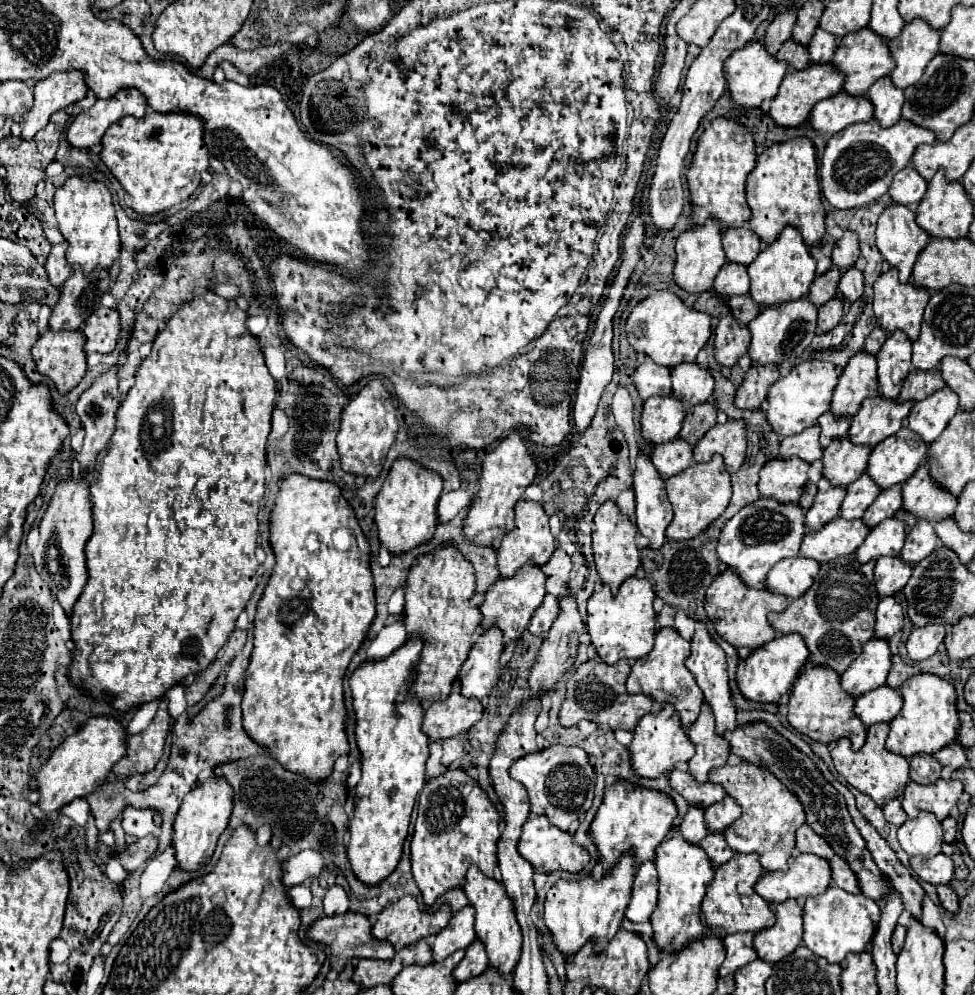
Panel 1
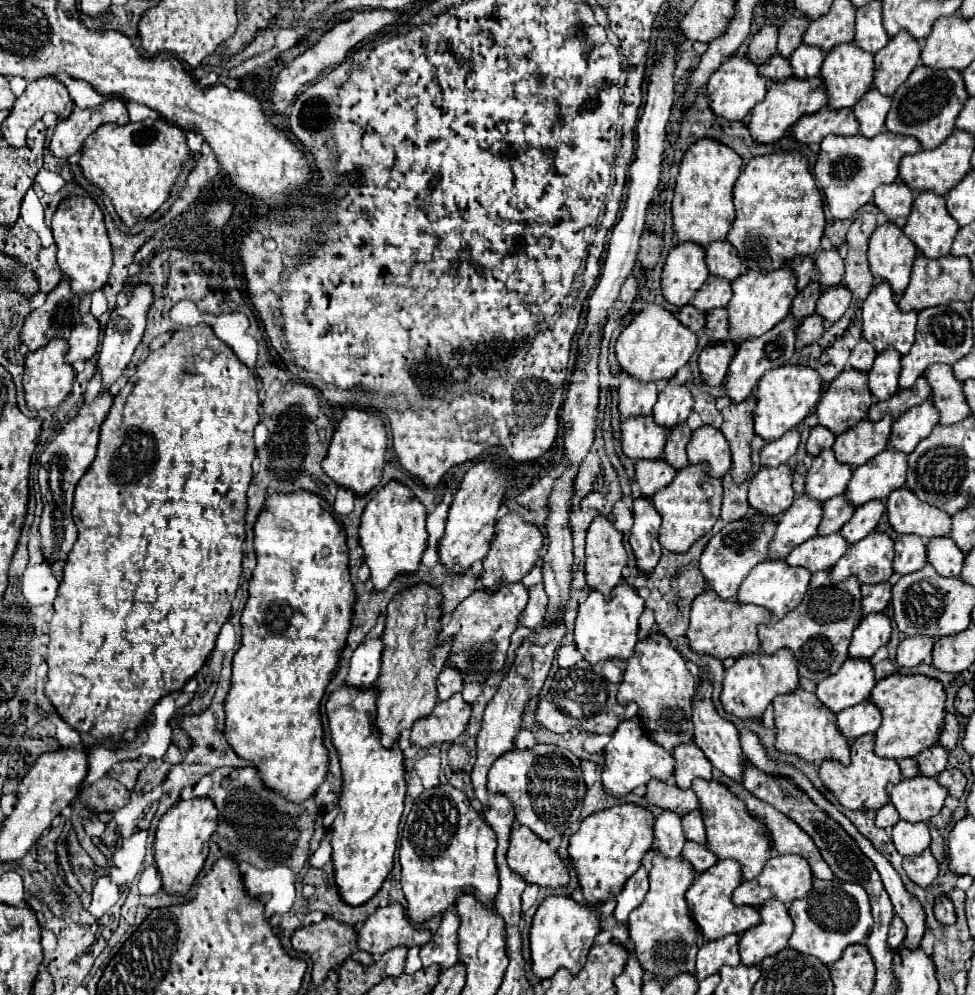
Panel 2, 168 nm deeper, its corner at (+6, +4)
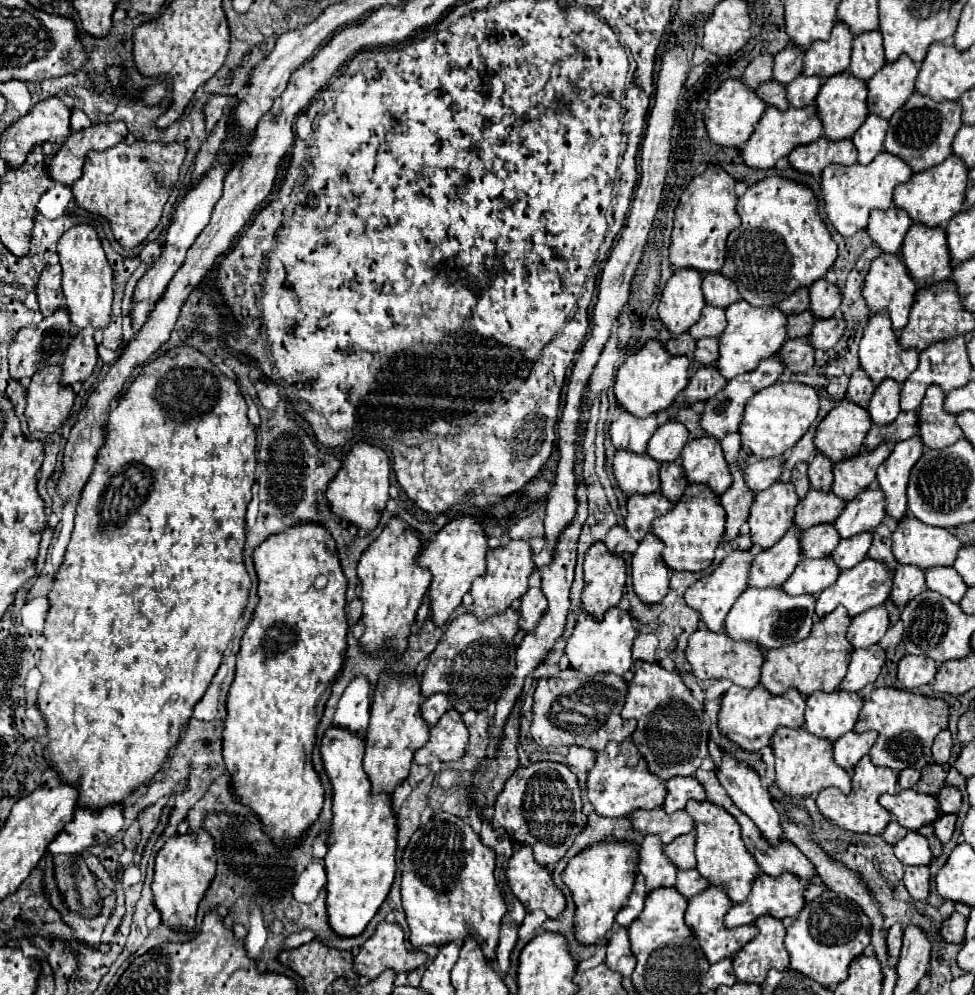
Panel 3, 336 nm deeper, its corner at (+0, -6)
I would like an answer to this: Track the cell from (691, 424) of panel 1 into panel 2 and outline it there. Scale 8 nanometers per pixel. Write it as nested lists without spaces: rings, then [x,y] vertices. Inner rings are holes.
[[[680,423],[680,425],[676,425],[676,427],[670,429],[662,457],[674,469],[684,469],[688,465],[688,459],[686,459],[686,443],[692,437],[692,433],[694,431],[688,427],[688,423]]]

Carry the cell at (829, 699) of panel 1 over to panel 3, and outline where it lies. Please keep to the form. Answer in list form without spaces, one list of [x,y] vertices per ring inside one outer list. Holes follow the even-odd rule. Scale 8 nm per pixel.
[[[778,729],[772,737],[776,757],[776,785],[788,797],[816,797],[826,787],[836,787],[844,795],[850,793],[850,775],[832,759],[832,743],[818,739],[804,729]]]

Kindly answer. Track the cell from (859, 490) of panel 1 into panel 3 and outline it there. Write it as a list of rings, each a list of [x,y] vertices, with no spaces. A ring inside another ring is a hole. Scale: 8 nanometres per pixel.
[[[814,525],[808,531],[802,531],[800,535],[800,547],[802,555],[808,559],[818,559],[830,555],[830,551],[840,543],[840,537],[834,529],[834,525]]]

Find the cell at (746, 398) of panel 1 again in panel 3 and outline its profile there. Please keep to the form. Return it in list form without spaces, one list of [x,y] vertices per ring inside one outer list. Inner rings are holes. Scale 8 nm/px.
[[[740,467],[732,469],[732,477],[734,477],[732,487],[720,497],[720,505],[726,511],[724,541],[732,541],[740,535],[740,529],[748,519],[748,509],[750,509],[752,499],[754,499],[754,493],[750,493],[750,489],[746,487],[746,483],[742,479]]]

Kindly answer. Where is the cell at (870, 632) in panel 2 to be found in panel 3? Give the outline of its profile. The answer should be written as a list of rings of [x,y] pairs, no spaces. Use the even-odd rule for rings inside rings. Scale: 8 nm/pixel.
[[[872,645],[870,649],[856,649],[852,653],[848,673],[838,689],[860,693],[868,683],[876,681],[884,661],[886,661],[886,653],[880,649],[880,645]]]

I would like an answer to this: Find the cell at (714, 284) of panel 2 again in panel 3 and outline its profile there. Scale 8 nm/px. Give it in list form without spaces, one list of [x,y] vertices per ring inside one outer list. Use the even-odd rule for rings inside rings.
[[[706,305],[702,309],[702,317],[700,321],[688,331],[692,335],[692,339],[700,341],[704,337],[718,337],[726,327],[726,315],[724,315],[724,309],[718,309],[718,307],[710,307]]]

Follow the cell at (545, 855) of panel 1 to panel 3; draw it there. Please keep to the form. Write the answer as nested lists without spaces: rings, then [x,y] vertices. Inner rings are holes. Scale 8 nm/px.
[[[526,845],[512,853],[506,869],[506,881],[514,897],[528,913],[540,909],[546,913],[546,917],[558,919],[566,907],[566,899],[556,889],[552,875],[534,861],[532,849]]]

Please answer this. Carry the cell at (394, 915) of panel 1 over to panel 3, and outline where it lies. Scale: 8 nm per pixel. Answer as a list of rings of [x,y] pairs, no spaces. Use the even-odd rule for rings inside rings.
[[[382,921],[378,923],[374,935],[360,947],[360,953],[354,957],[354,973],[358,973],[360,977],[368,977],[368,979],[376,979],[382,971],[392,969],[396,973],[408,973],[418,969],[420,965],[424,965],[426,955],[422,951],[408,951],[404,945],[404,931],[400,929],[398,923],[388,923]]]

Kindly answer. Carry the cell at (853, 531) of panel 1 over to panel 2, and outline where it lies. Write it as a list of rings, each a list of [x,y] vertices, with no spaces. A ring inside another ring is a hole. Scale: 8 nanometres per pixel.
[[[832,533],[828,537],[812,537],[808,541],[804,541],[802,545],[798,545],[796,549],[792,549],[792,553],[786,557],[788,565],[802,565],[808,571],[816,573],[822,569],[832,567],[848,549],[848,543],[844,541],[844,537],[840,537],[840,533]]]

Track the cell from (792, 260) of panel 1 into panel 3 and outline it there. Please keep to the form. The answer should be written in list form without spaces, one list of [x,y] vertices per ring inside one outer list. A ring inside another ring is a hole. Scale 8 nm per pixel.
[[[740,299],[738,303],[734,303],[726,309],[726,321],[728,321],[728,325],[718,339],[720,357],[716,363],[718,373],[726,381],[730,381],[732,377],[736,377],[740,373],[754,371],[762,359],[768,359],[774,353],[778,353],[778,349],[786,341],[786,315],[776,307],[754,309],[752,305],[748,305],[746,301]]]

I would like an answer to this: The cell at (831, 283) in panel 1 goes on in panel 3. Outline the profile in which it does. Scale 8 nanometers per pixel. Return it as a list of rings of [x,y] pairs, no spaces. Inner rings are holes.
[[[804,311],[804,313],[794,313],[788,317],[788,325],[786,325],[786,333],[788,333],[788,339],[796,339],[796,337],[806,337],[810,333],[814,325],[814,317],[810,311]]]

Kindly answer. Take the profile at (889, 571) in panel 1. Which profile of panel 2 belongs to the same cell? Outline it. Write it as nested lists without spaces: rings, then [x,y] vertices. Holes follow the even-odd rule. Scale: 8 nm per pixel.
[[[882,581],[882,585],[862,585],[862,609],[864,613],[884,611],[892,599],[892,583]]]

